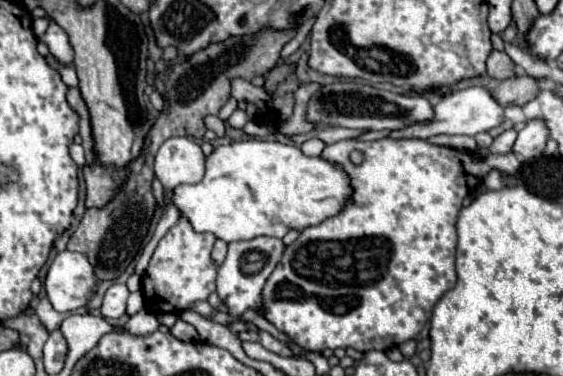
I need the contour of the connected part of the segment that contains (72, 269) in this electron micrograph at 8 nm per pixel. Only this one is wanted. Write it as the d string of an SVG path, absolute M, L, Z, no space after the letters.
M68 249L56 255L44 279L44 289L52 307L64 313L86 307L96 293L96 285L98 277L86 255Z

